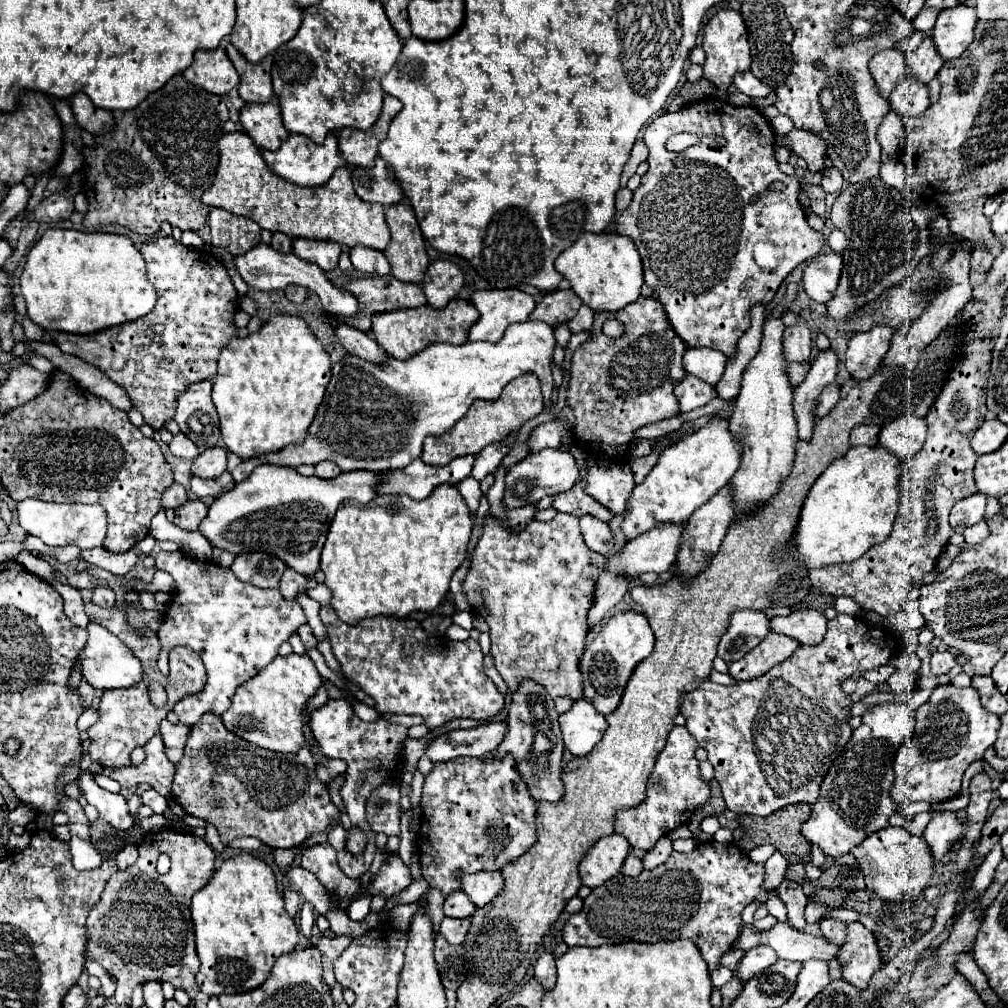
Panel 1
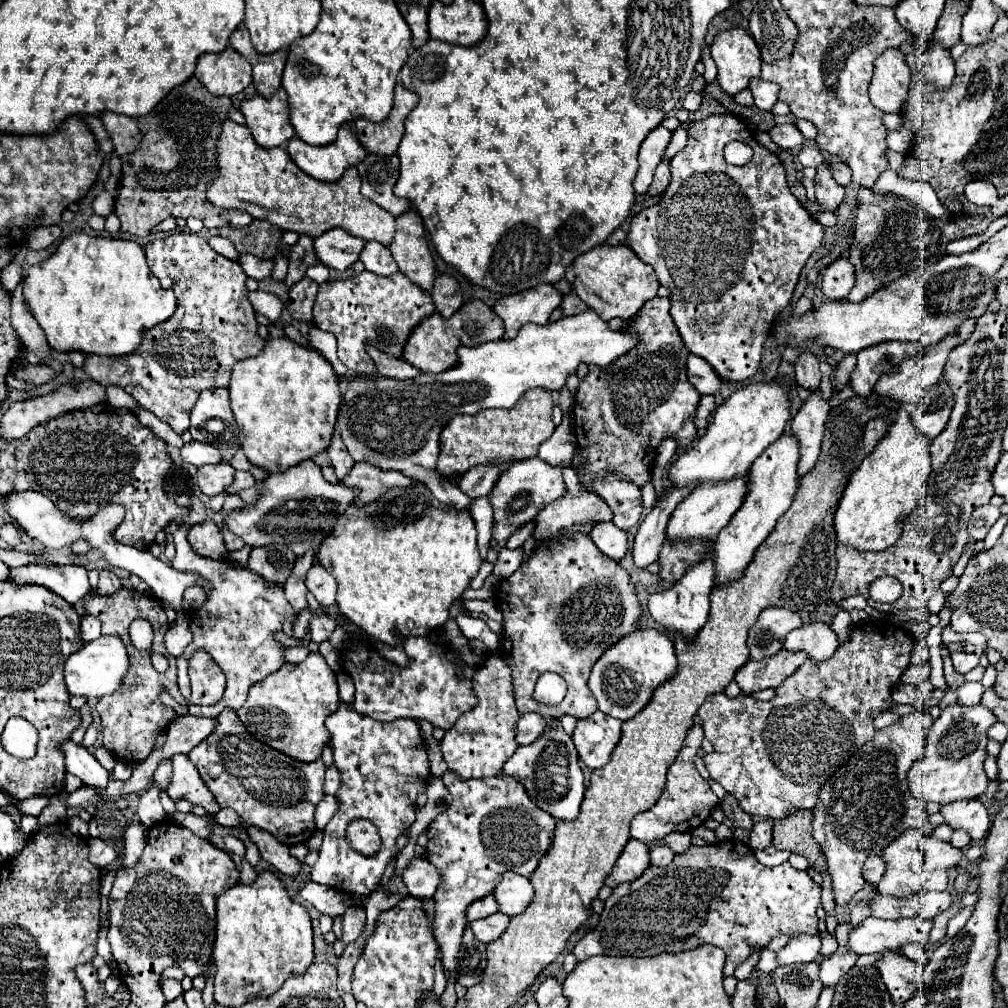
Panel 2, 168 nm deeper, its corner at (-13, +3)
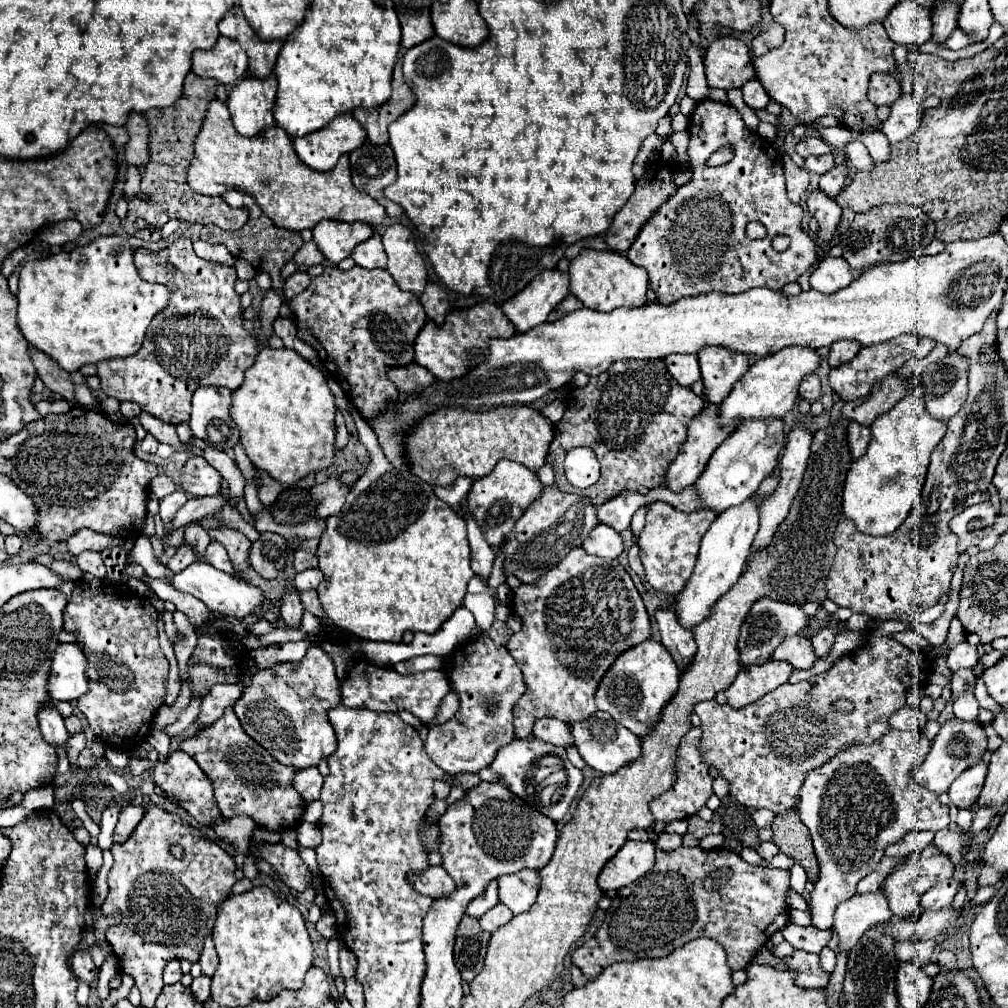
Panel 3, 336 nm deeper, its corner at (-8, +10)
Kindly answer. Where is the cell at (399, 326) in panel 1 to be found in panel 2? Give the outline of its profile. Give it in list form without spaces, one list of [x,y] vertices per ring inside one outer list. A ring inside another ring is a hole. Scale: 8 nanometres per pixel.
[[[474,299],[466,305],[462,305],[460,311],[456,311],[456,315],[452,315],[450,319],[442,319],[438,313],[434,313],[432,317],[428,317],[420,325],[416,325],[406,339],[402,359],[408,361],[410,365],[418,367],[420,371],[440,373],[440,371],[446,371],[448,367],[456,365],[456,347],[458,345],[472,347],[472,345],[480,345],[486,341],[498,341],[502,337],[504,337],[502,319],[480,299]]]

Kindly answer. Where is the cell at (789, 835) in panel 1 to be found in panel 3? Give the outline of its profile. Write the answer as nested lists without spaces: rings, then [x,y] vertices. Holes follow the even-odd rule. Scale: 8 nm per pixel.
[[[785,810],[773,820],[773,844],[787,856],[791,856],[807,872],[807,880],[815,882],[819,874],[817,858],[813,852],[807,826],[799,820],[795,810]]]

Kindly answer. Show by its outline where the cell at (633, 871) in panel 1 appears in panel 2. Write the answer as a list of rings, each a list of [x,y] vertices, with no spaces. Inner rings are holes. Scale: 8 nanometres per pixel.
[[[658,845],[658,847],[650,849],[650,865],[666,867],[672,861],[672,857],[674,857],[674,853],[668,847],[664,847],[664,845]]]

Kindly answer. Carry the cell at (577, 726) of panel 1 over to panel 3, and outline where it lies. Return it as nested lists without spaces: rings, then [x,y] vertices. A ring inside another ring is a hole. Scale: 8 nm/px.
[[[595,712],[591,718],[583,720],[583,722],[575,722],[571,726],[573,736],[575,736],[575,746],[579,750],[579,754],[583,756],[583,760],[599,770],[601,774],[615,774],[619,768],[627,766],[629,762],[637,760],[641,756],[641,740],[629,732],[627,728],[623,728],[621,724],[615,724],[615,720],[611,720],[611,716],[607,716],[607,712]]]

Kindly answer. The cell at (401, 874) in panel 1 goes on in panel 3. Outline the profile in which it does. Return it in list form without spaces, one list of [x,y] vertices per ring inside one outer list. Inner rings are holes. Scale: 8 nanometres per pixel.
[[[431,866],[431,868],[427,868],[427,872],[411,876],[411,882],[419,894],[425,894],[433,900],[447,898],[455,892],[453,878],[445,872],[443,866]]]

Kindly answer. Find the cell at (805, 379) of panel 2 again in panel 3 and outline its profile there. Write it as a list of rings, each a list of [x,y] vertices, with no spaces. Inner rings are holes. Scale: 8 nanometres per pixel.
[[[811,374],[807,376],[803,382],[801,382],[801,390],[799,390],[799,396],[807,402],[815,402],[821,394],[821,382],[817,378],[817,374]]]

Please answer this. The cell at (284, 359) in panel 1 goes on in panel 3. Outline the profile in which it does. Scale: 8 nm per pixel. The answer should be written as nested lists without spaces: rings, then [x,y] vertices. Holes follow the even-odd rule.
[[[263,348],[253,366],[245,372],[245,382],[233,392],[231,416],[239,426],[241,444],[257,470],[267,472],[285,488],[297,484],[305,476],[331,468],[335,464],[335,398],[327,386],[327,376],[321,368],[311,366],[297,352],[281,348]]]

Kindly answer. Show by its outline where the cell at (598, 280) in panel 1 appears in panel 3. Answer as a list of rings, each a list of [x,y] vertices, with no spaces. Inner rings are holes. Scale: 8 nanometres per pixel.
[[[583,250],[577,258],[571,260],[569,266],[569,276],[571,276],[571,294],[577,296],[583,306],[599,312],[611,312],[621,306],[643,306],[647,302],[645,294],[649,288],[647,272],[643,268],[635,268],[623,254],[611,252],[611,250]]]

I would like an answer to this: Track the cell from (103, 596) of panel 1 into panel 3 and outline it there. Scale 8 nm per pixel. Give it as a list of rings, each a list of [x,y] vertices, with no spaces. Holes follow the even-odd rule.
[[[81,552],[79,556],[75,556],[75,560],[77,560],[77,564],[79,564],[79,568],[83,572],[89,572],[89,574],[93,574],[97,578],[103,578],[105,564],[103,564],[101,554],[97,554],[97,552]]]

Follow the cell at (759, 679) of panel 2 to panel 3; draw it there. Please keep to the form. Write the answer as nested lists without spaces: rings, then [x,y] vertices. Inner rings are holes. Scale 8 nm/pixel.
[[[767,662],[761,666],[751,666],[739,670],[735,682],[725,690],[727,704],[735,710],[741,710],[753,702],[757,702],[761,696],[773,692],[781,684],[785,684],[791,676],[791,666],[783,662]]]

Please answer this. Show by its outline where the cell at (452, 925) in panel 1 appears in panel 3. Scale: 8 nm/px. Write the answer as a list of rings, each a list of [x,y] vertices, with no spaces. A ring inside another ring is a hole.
[[[499,902],[499,904],[493,906],[491,910],[487,910],[487,912],[479,918],[479,922],[481,922],[481,928],[483,928],[485,932],[495,932],[497,928],[505,926],[511,918],[513,918],[513,912],[511,912],[505,904]]]

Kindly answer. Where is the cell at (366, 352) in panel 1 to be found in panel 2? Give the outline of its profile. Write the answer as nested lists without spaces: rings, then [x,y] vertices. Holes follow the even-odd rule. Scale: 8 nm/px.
[[[370,343],[366,345],[366,349],[368,349],[368,355],[372,357],[372,361],[376,363],[376,369],[378,369],[380,375],[388,375],[388,377],[394,377],[394,379],[412,379],[420,373],[414,365],[410,365],[410,363],[398,359],[398,357],[392,357],[392,355],[372,347]]]

